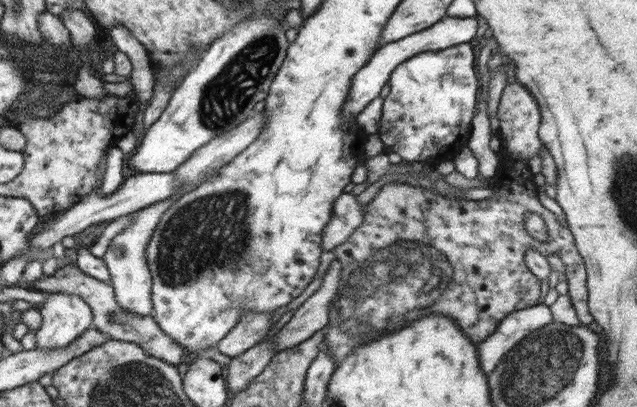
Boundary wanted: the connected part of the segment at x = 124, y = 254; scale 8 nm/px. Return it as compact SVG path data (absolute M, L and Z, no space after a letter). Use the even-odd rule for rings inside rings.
M172 196L168 200L162 200L158 204L152 204L152 206L146 206L142 210L136 211L133 214L132 223L112 238L104 253L102 260L110 271L110 284L113 286L116 302L129 313L140 316L153 314L152 274L150 274L148 262L146 262L147 246L164 212L178 200L178 196Z

